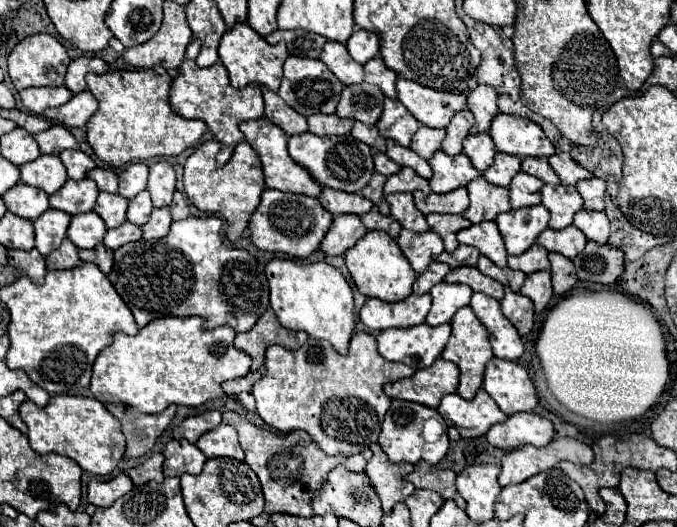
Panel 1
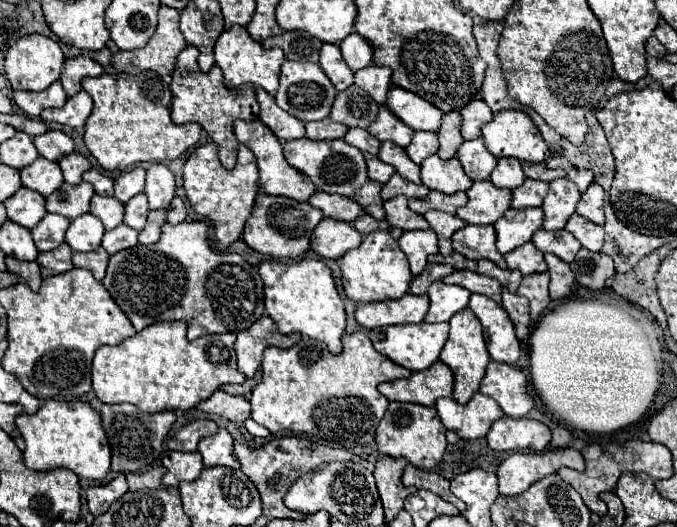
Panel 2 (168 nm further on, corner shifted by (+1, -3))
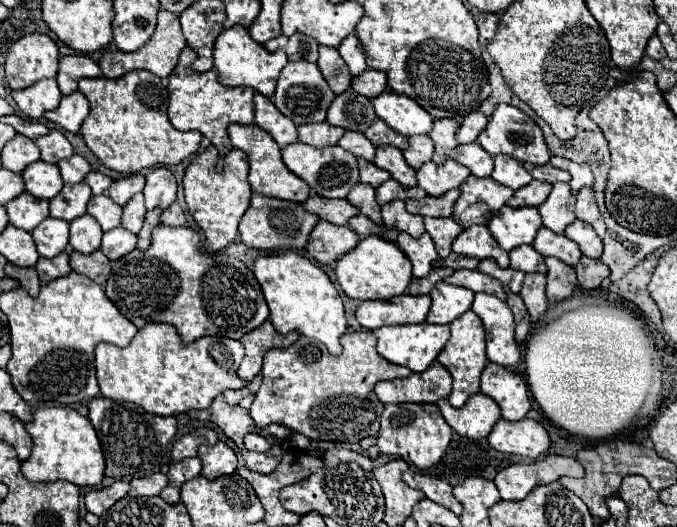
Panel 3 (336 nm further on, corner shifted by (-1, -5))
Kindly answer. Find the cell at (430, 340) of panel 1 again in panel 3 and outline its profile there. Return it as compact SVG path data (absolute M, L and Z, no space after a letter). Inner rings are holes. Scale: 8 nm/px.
M406 324L406 326L384 326L378 328L376 332L378 344L376 350L382 354L382 358L386 358L388 362L400 364L400 366L408 366L412 372L424 372L440 354L440 350L444 348L444 344L450 338L450 328L448 326L436 326L436 324Z

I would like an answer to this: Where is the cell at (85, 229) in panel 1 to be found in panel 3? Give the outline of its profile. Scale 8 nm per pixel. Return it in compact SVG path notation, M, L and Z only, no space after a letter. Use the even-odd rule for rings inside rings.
M84 214L82 218L76 218L70 222L70 246L72 250L80 254L92 254L100 248L102 230L100 224L90 216Z

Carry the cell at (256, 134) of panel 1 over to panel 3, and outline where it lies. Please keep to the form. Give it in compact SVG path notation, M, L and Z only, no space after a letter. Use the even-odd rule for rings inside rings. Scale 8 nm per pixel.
M230 124L228 126L228 136L234 148L240 148L242 152L246 152L248 156L248 164L250 164L250 172L248 172L248 182L252 186L252 192L256 194L264 194L264 196L274 196L280 200L290 200L290 202L298 202L302 204L308 196L310 196L310 188L304 180L296 178L290 174L290 170L286 170L282 156L280 156L280 148L278 144L272 140L270 134L266 134L264 130L260 130L256 124L250 126L242 126L242 124Z

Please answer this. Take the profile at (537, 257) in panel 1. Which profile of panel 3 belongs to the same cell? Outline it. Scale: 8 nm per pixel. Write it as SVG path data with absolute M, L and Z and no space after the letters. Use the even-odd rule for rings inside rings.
M518 246L510 252L510 268L520 272L542 272L546 274L544 256L538 254L532 246Z

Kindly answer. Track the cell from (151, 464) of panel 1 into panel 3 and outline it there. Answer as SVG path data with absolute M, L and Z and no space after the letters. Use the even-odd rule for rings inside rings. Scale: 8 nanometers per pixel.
M150 474L130 482L130 496L158 496L160 490L168 484L166 474Z

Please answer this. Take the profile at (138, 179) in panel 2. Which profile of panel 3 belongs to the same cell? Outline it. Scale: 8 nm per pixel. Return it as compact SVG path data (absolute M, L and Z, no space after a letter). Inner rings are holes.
M132 174L132 176L124 176L116 182L112 182L110 186L110 198L124 206L136 192L142 192L144 188L144 176L142 174Z

